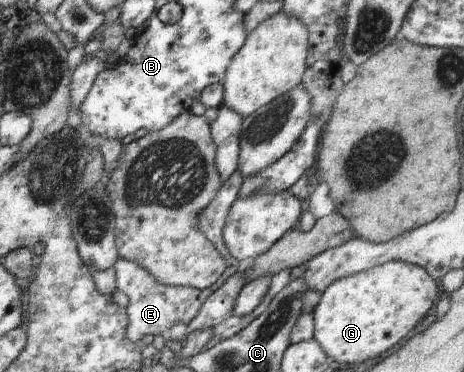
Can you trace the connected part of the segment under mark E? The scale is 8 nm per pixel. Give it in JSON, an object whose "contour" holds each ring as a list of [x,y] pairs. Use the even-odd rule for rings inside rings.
{"contour":[[[121,257],[115,261],[113,269],[116,271],[117,290],[123,291],[129,297],[128,305],[125,307],[128,319],[126,334],[129,341],[136,344],[147,335],[166,335],[176,321],[182,322],[183,327],[186,328],[197,317],[197,312],[207,297],[213,293],[213,288],[200,290],[191,286],[161,285],[151,277],[151,273],[141,269],[135,262]]]}

